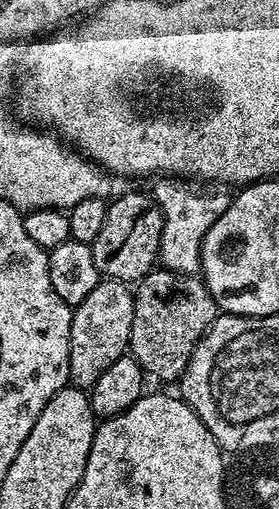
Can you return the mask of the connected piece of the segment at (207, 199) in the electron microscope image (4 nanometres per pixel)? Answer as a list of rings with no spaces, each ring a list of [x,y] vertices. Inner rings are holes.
[[[164,175],[152,189],[152,197],[155,208],[160,209],[164,216],[164,231],[160,244],[159,264],[172,273],[196,275],[200,273],[200,256],[202,255],[202,243],[206,239],[206,233],[226,211],[230,200],[229,194],[203,193],[200,189],[191,189],[189,182],[184,179],[173,179]]]

